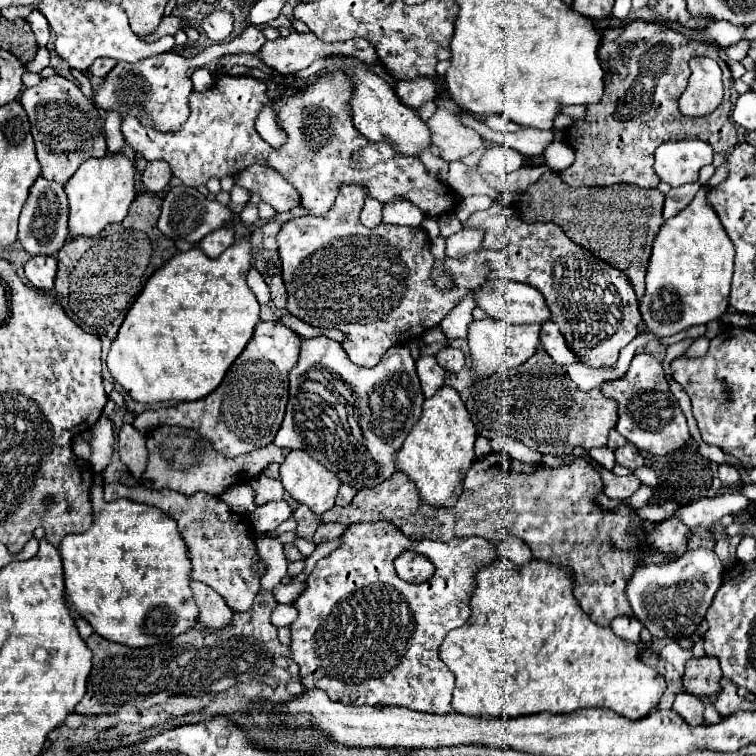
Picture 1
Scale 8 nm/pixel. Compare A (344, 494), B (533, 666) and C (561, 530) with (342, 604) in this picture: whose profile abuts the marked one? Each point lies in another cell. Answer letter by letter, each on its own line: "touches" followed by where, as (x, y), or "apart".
A: apart
B: touches (456, 628)
C: touches (423, 539)

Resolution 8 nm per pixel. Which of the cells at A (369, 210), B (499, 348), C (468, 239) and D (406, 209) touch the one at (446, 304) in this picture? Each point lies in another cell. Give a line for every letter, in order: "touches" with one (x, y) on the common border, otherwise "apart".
A: touches (360, 216)
B: apart
C: touches (464, 256)
D: touches (400, 224)

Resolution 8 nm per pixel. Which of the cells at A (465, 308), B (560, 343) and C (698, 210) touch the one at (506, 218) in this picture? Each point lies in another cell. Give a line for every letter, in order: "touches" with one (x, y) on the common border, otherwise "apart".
A: apart
B: touches (567, 342)
C: touches (639, 310)

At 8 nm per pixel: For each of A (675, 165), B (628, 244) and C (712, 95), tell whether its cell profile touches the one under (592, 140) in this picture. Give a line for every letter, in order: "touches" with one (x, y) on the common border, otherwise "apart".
A: touches (677, 140)
B: touches (603, 186)
C: touches (685, 89)

